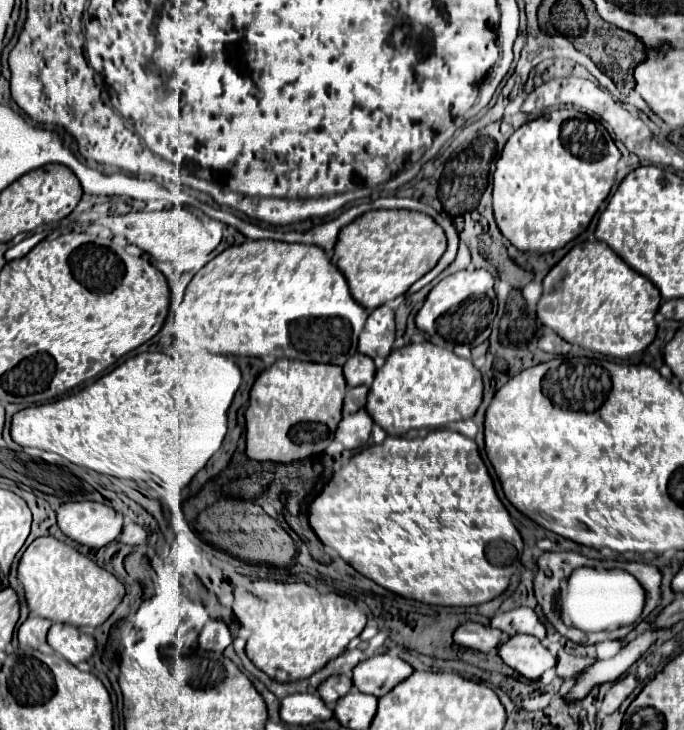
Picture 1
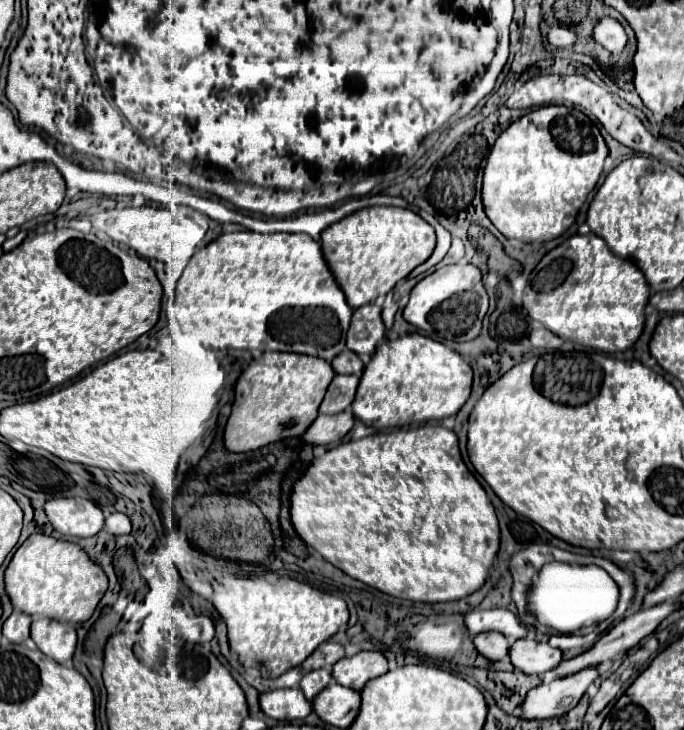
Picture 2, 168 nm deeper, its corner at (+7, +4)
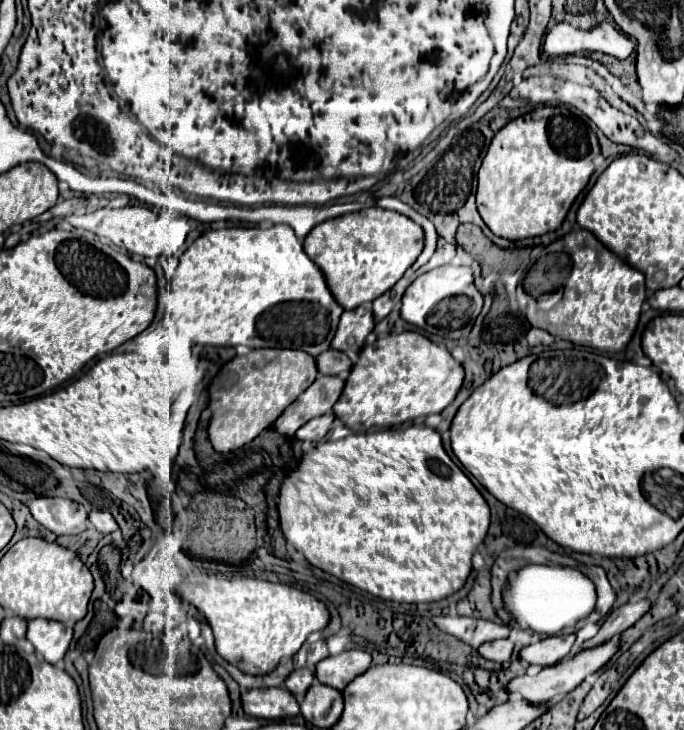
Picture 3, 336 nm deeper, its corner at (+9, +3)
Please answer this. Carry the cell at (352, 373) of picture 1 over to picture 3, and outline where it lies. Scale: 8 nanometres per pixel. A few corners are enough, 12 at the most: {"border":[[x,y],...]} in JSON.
{"border":[[341,351],[317,357],[317,377],[347,379],[353,363]]}

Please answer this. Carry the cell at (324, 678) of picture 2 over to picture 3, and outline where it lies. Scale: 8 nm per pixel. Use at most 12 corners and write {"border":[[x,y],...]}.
{"border":[[295,669],[285,685],[297,699],[315,681],[311,669]]}

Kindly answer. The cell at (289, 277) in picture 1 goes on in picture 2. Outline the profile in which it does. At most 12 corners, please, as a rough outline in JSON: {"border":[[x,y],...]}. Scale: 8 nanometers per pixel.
{"border":[[307,234],[197,250],[175,314],[207,348],[331,362],[351,308]]}

